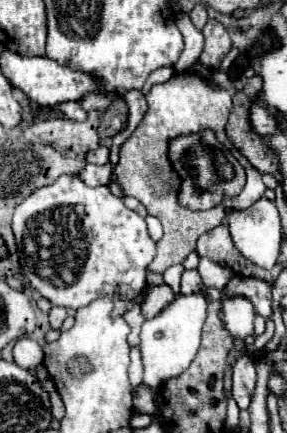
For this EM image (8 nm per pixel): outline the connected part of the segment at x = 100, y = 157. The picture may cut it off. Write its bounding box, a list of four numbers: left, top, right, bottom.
[85,146,109,164]

